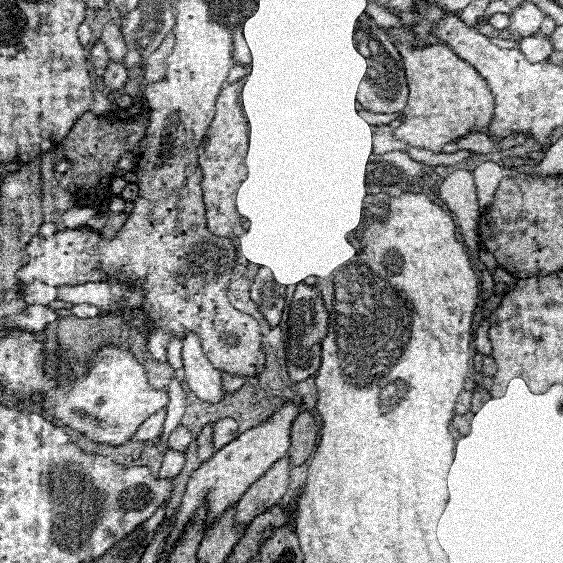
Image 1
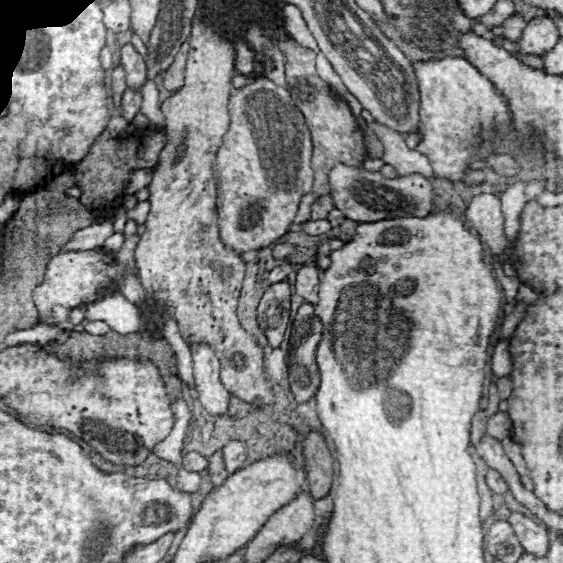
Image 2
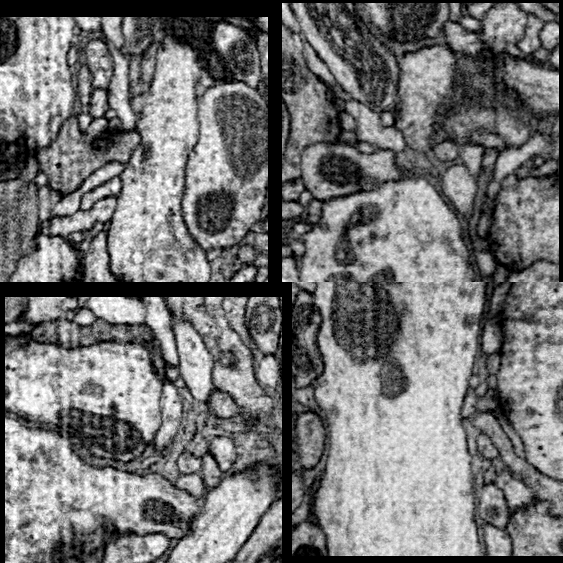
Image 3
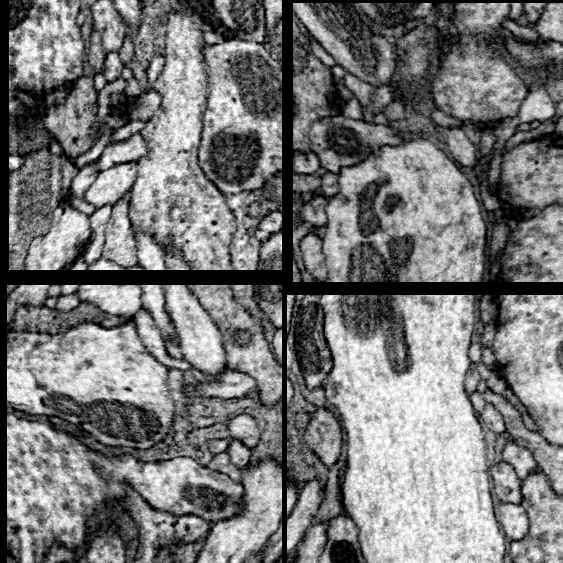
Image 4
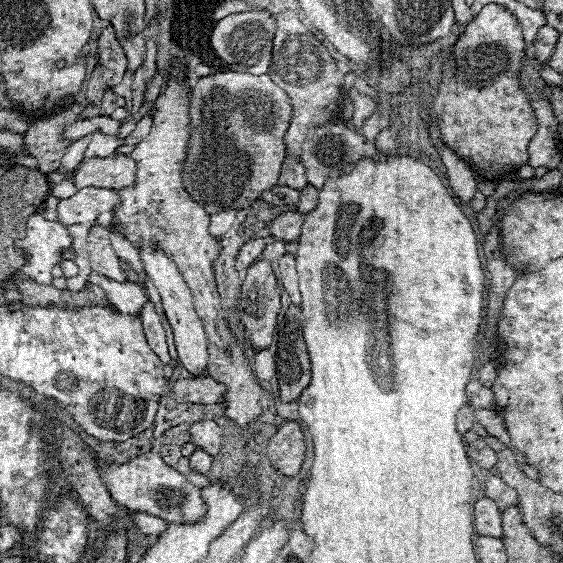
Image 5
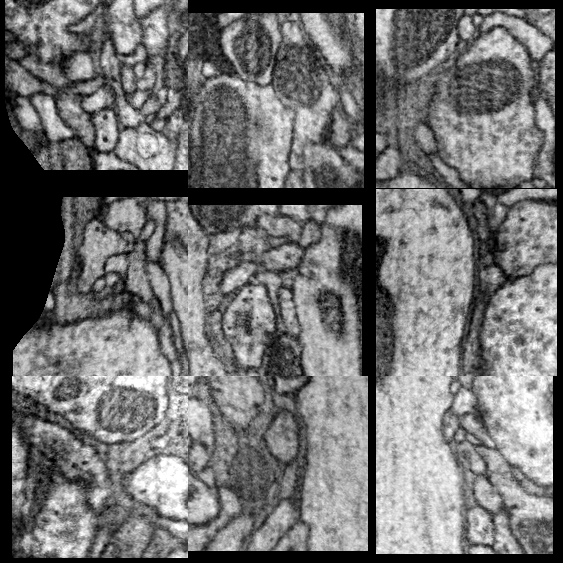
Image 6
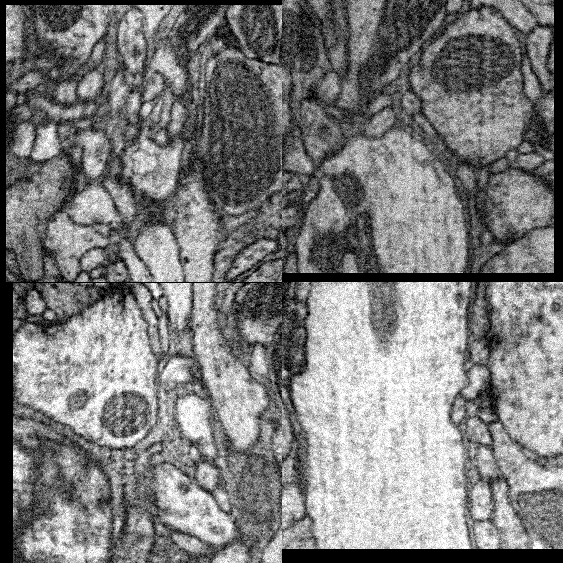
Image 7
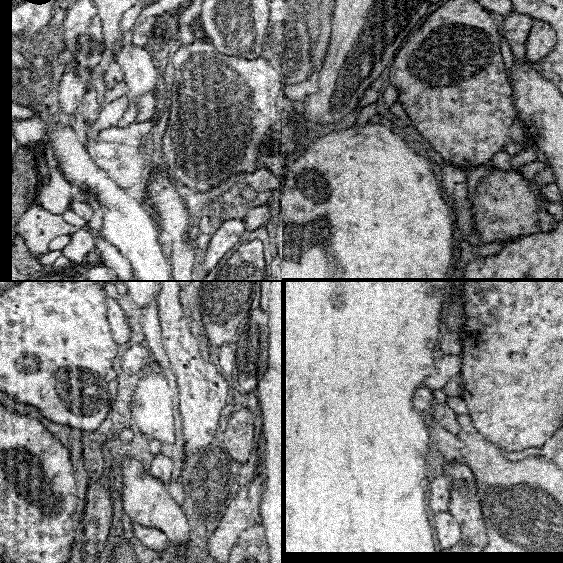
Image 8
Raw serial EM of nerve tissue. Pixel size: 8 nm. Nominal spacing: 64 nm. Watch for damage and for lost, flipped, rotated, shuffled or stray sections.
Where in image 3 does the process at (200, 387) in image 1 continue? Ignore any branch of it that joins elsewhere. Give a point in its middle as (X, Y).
(196, 363)

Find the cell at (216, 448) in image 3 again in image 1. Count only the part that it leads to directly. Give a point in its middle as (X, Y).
(226, 429)

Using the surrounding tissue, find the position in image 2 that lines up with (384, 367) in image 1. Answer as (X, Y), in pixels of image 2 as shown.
(385, 378)

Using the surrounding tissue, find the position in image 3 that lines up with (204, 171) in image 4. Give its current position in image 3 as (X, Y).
(185, 217)

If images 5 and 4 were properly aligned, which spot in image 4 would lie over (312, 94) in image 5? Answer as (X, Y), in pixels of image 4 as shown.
(307, 83)

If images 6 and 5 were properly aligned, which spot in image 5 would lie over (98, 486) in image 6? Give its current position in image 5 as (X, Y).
(92, 485)

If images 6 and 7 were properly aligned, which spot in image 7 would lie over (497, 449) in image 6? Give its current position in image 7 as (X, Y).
(503, 425)

